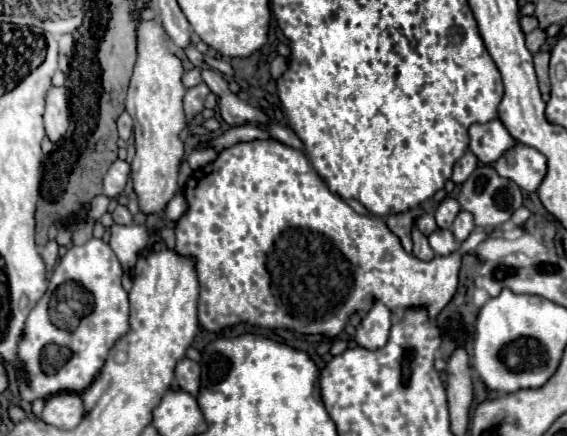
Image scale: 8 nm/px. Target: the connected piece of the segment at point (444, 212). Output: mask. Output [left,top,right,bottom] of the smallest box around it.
[434,198,460,228]

